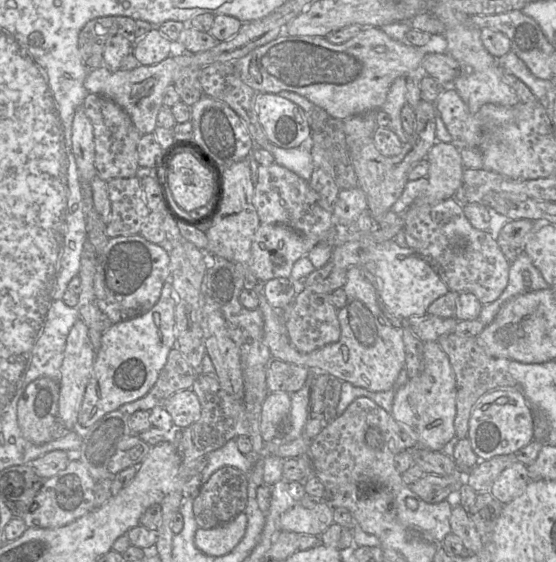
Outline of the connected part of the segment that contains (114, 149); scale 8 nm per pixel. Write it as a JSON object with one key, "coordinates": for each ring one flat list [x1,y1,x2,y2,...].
{"coordinates":[[88,93,83,107,94,134,96,174,103,180,131,178,138,170,138,142,141,134,130,116,113,100,102,95]]}

